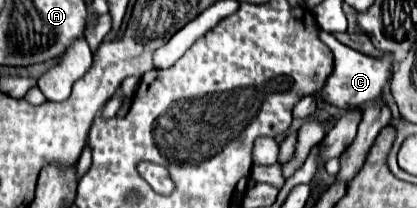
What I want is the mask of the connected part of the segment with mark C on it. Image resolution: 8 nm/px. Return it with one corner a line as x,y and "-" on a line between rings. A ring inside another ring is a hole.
320,31
320,39
334,53
334,71
322,87
322,99
326,103
342,109
342,111
344,111
344,107
360,107
364,103
372,103
374,99
378,99
382,89
390,81
390,65
392,65
394,57
386,55
382,59
374,59
374,57
362,55
362,53
346,47
346,45
342,45
332,33
326,33
326,31

